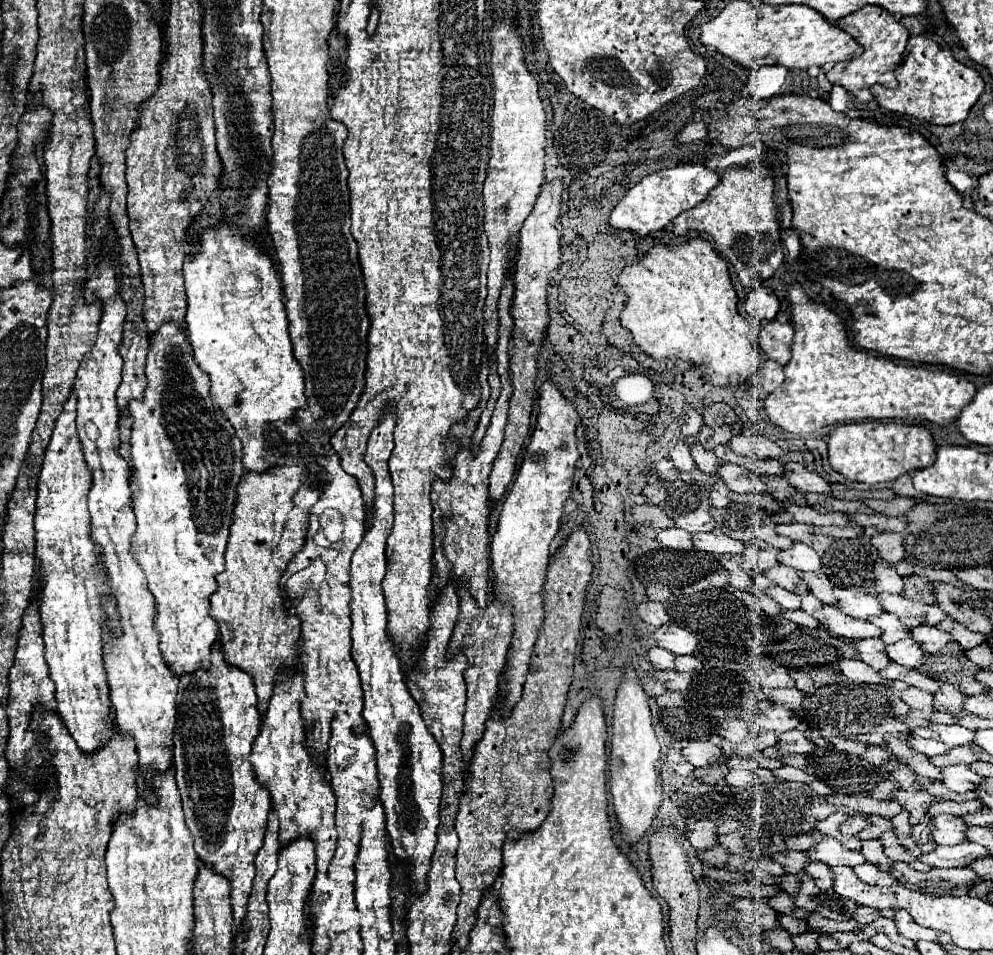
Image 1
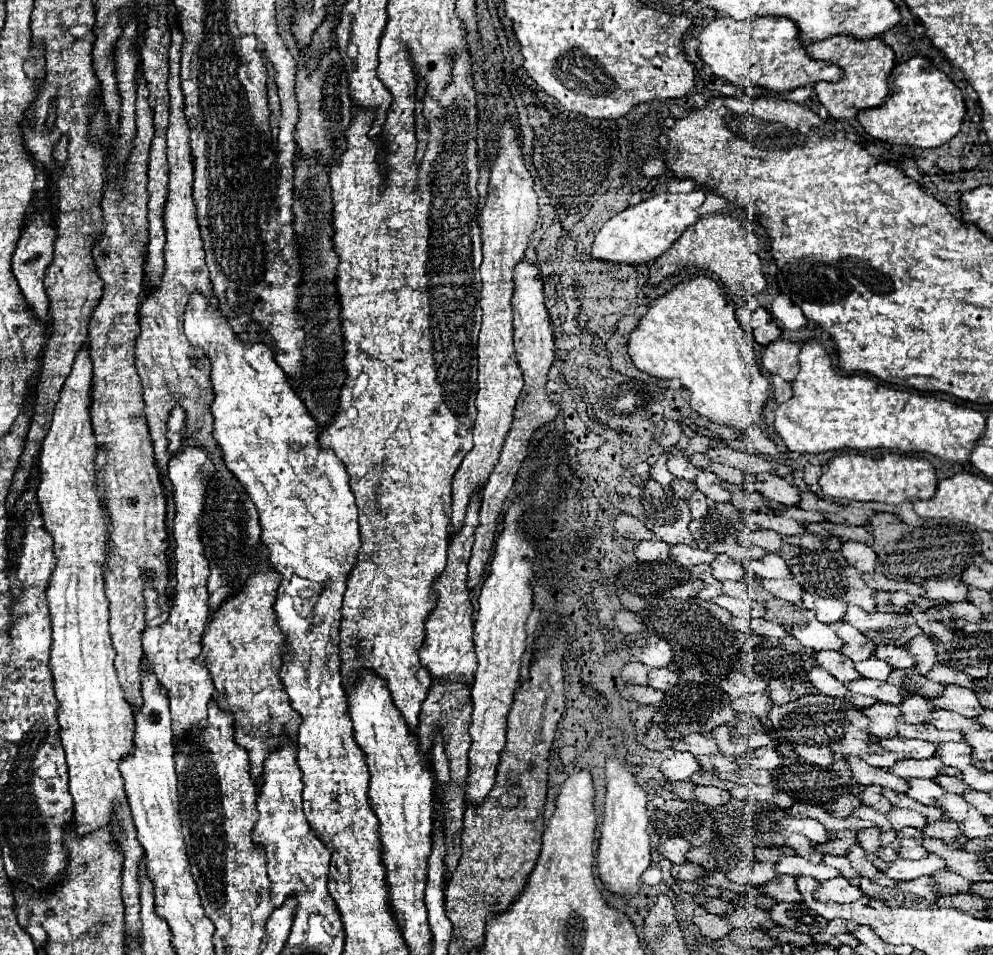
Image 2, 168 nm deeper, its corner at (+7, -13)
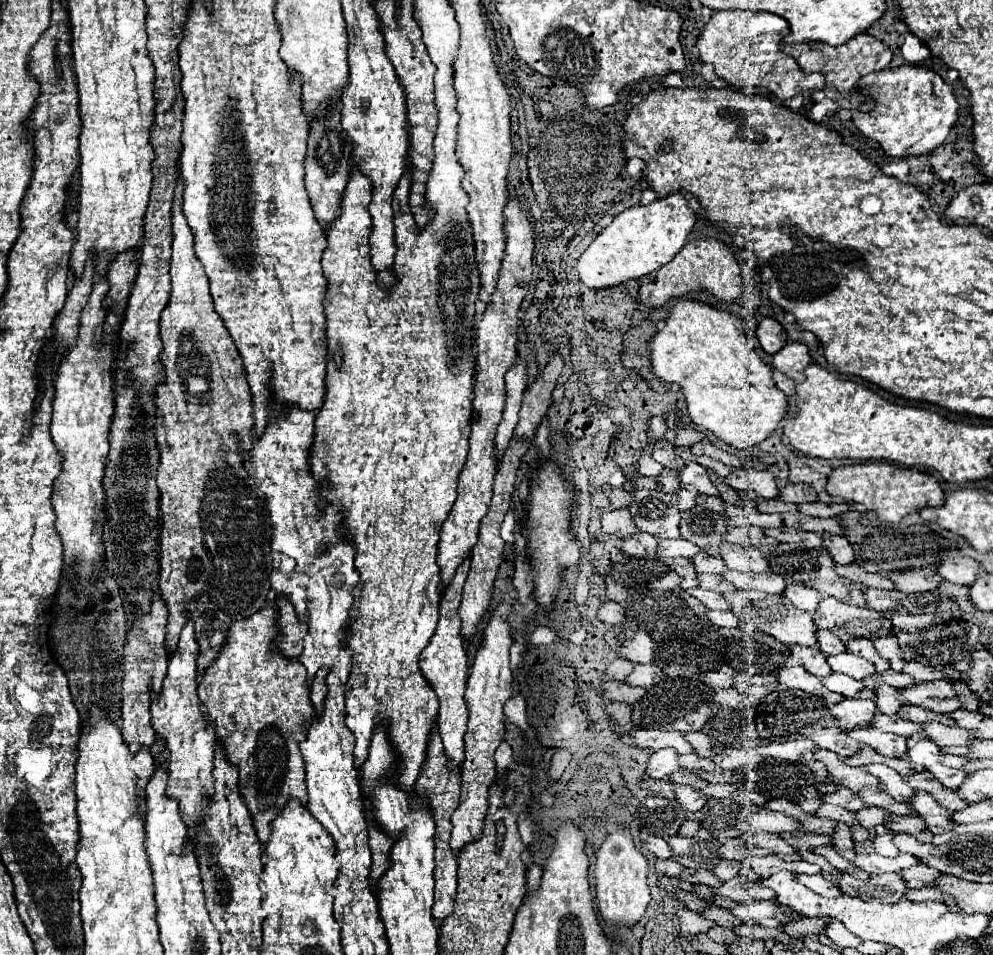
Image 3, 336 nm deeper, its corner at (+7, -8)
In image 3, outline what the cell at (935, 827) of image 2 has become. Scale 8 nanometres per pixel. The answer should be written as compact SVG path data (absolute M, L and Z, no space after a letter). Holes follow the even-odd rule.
M888 815L884 825L894 833L908 833L914 837L920 837L922 833L928 835L922 825L922 819L916 819L916 815Z

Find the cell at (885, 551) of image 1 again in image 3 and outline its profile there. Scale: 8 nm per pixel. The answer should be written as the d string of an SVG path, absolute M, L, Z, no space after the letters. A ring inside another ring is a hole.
M824 533L822 535L822 547L830 553L832 561L836 565L848 565L854 561L854 551L852 551L852 545L848 543L846 537L842 535L830 535L830 533Z

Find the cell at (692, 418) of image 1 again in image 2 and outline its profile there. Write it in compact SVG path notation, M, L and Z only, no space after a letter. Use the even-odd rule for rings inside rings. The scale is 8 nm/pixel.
M668 420L666 422L666 426L664 426L664 432L662 432L662 436L660 436L660 444L664 446L664 448L670 448L670 446L676 446L678 444L678 440L682 438L682 428L680 428L680 424L678 422L674 422L674 420Z

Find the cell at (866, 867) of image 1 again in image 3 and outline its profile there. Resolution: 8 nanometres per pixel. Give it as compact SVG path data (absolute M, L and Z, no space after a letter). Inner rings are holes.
M796 875L798 881L802 881L808 889L812 889L814 893L822 895L822 897L838 897L840 895L840 889L830 883L828 879L824 879L822 875Z

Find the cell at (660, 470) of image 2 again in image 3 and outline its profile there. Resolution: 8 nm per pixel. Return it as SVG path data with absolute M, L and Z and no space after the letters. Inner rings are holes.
M642 451L640 459L638 459L638 471L640 471L640 475L656 477L656 475L660 475L662 465L660 465L660 463L656 463L656 461L650 457L650 451Z

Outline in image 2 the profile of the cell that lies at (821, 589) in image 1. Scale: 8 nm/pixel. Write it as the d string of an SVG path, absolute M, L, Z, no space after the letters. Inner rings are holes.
M764 580L762 586L770 594L774 594L776 598L784 598L784 600L790 600L790 602L802 606L802 594L804 594L804 590L798 584L794 584L792 580Z

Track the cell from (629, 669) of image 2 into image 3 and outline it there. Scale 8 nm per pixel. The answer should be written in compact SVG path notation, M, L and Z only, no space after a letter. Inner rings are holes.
M614 659L614 661L606 667L604 675L606 675L606 679L624 681L624 679L626 679L626 675L632 671L632 667L634 667L634 665L632 665L628 659Z

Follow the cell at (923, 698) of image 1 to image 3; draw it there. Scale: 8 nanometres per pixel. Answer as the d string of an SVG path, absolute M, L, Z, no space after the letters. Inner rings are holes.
M844 699L830 707L832 719L836 719L836 725L844 731L868 727L874 717L874 711L876 703L866 699Z

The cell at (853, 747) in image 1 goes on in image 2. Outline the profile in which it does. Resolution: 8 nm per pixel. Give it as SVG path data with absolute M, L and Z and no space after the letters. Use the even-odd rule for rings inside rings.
M798 745L796 752L806 762L812 762L812 764L818 764L818 766L830 766L830 764L834 764L834 752L830 748L822 748L822 746L818 745Z

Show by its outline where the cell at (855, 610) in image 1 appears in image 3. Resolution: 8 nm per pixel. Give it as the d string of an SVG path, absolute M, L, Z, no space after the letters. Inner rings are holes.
M788 583L782 595L788 601L792 601L794 607L804 609L808 613L814 613L816 607L818 607L818 601L820 601L820 595L814 589L808 589L808 587L800 585L800 583Z

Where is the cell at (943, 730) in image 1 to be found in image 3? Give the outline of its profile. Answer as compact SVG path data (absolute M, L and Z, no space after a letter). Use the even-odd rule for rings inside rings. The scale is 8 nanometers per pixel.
M868 727L848 731L848 735L862 745L870 745L874 751L878 751L880 755L886 755L886 757L902 757L908 747L904 737L894 735L894 733L882 733L882 731L868 729Z

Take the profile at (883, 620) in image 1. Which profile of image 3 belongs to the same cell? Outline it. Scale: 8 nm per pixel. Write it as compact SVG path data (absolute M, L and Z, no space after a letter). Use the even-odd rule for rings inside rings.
M818 631L818 647L826 655L838 655L844 651L844 643L836 635L830 635L830 631Z

